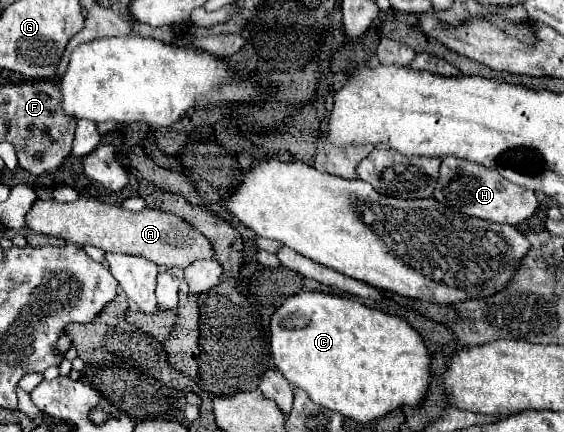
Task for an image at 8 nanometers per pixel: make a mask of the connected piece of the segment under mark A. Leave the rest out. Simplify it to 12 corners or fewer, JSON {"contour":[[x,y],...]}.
{"contour":[[91,197],[35,201],[25,225],[159,267],[211,259],[183,219]]}

